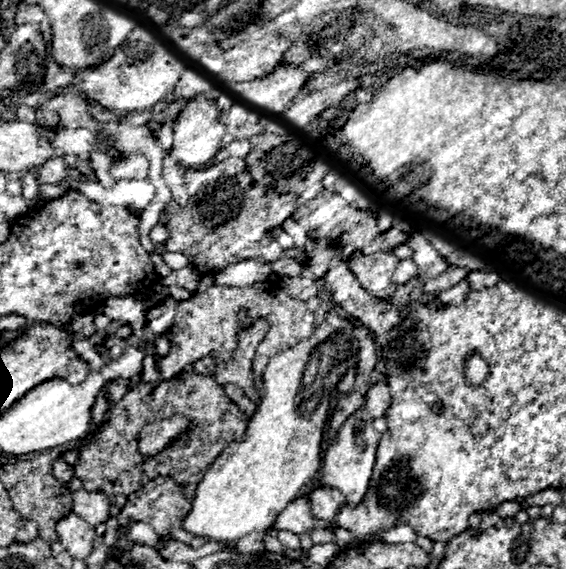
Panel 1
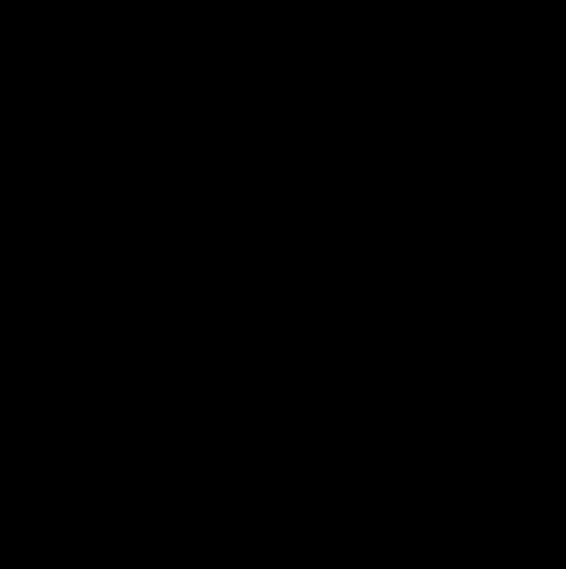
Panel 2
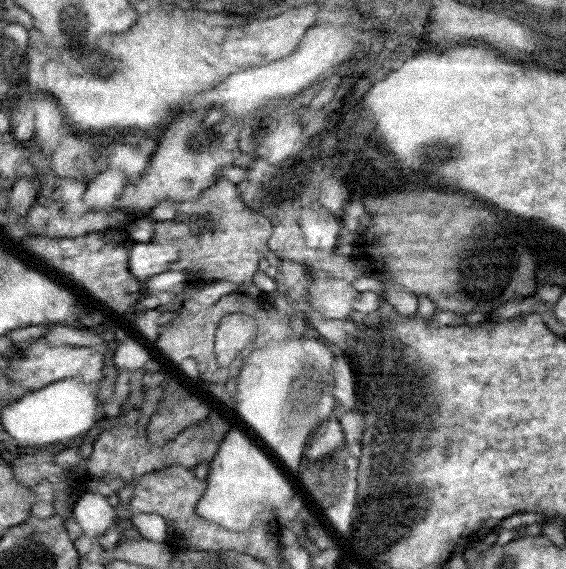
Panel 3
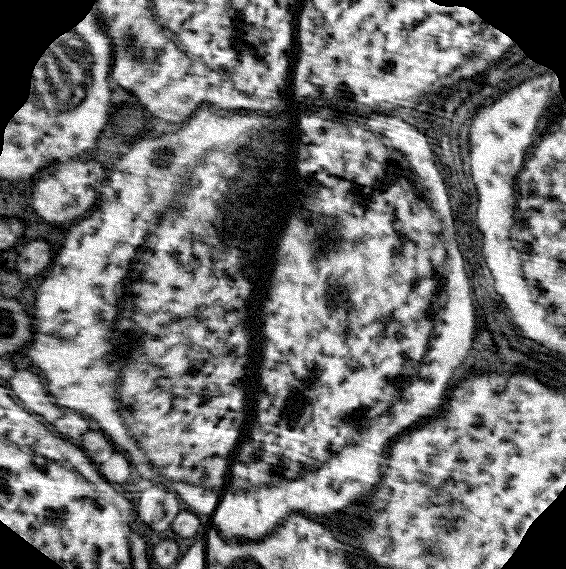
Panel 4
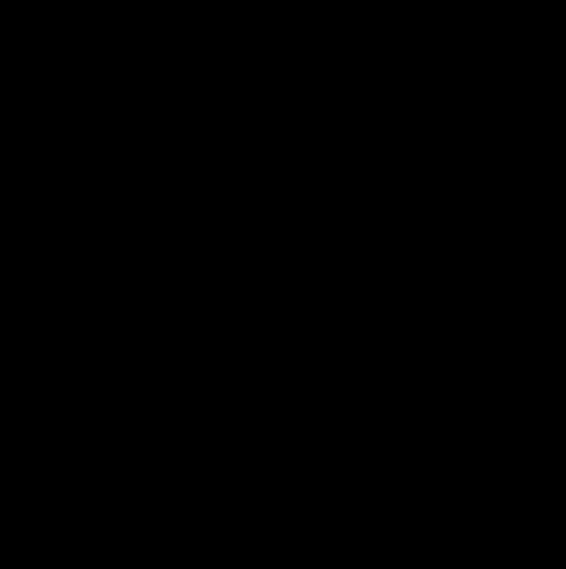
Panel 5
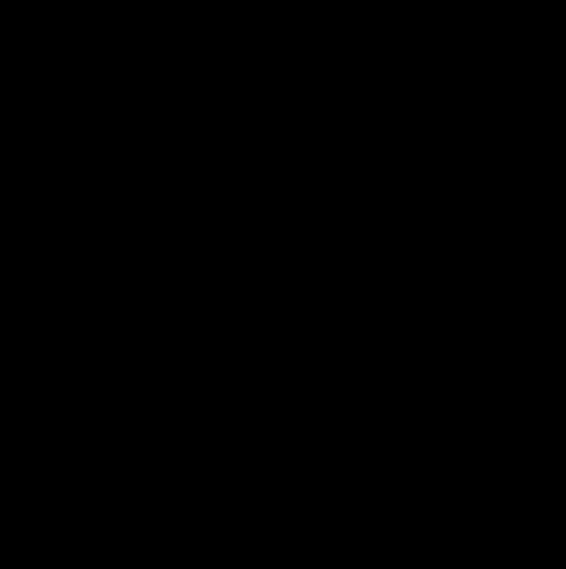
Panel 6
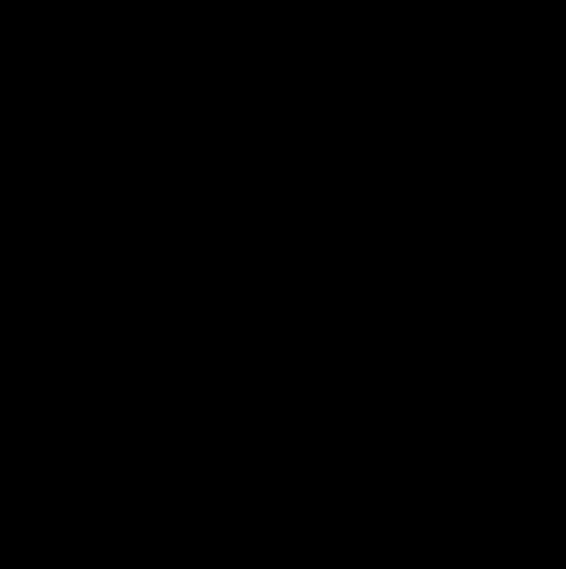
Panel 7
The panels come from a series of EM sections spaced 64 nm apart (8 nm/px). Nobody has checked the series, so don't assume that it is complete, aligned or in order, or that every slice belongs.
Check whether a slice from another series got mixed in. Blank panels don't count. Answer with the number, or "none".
4

